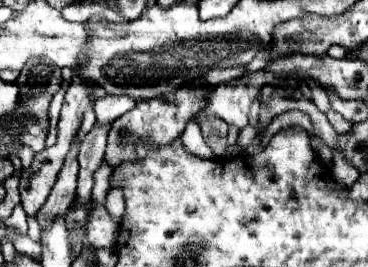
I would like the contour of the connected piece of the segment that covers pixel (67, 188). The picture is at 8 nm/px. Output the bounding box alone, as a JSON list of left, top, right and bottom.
[37,142,79,234]

